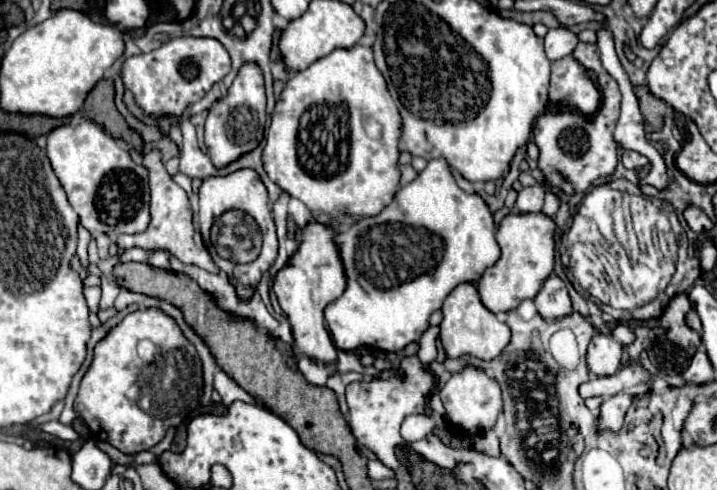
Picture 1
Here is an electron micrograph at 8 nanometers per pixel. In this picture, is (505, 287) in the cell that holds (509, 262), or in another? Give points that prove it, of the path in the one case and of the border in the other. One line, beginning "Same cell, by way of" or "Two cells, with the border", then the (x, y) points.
Same cell, by way of (512, 276)

